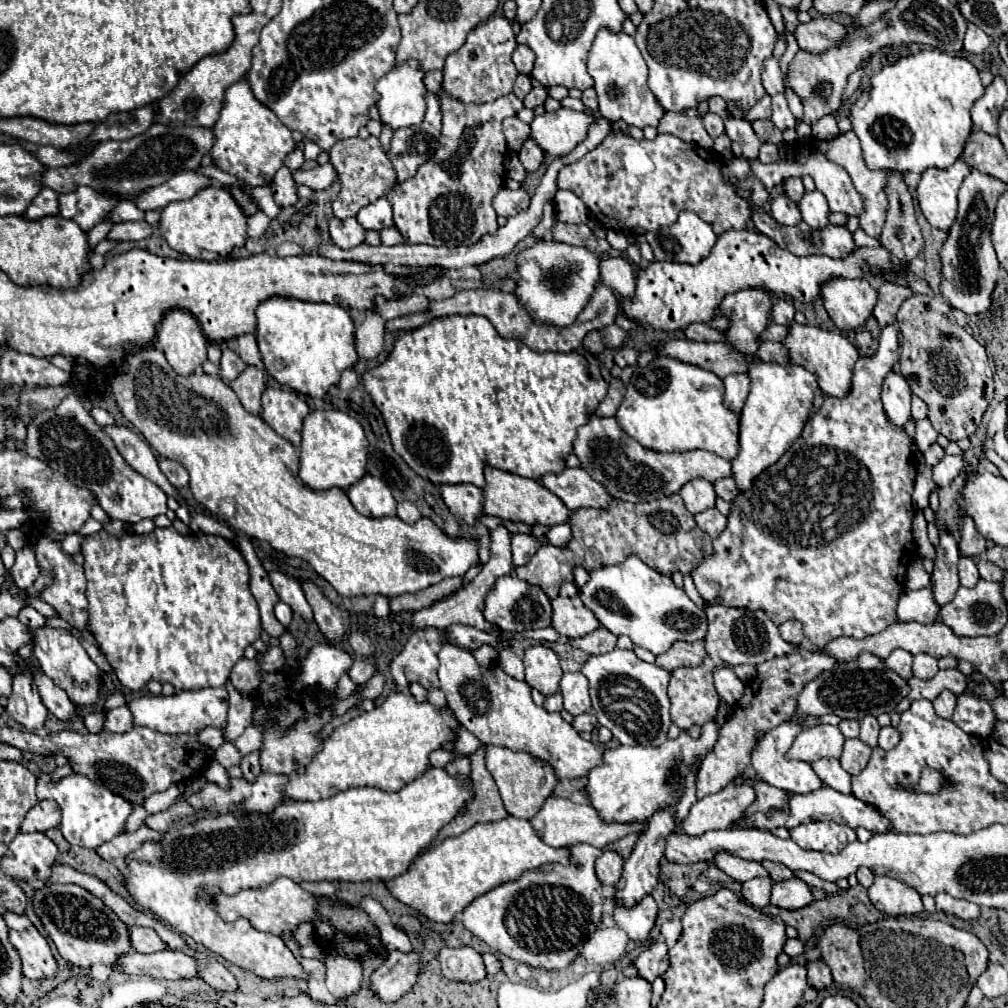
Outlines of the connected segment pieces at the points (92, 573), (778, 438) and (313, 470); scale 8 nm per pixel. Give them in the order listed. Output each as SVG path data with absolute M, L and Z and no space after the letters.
M174 526L170 528L154 528L150 534L122 534L122 536L112 536L104 530L92 534L92 536L84 536L82 540L82 548L80 548L82 556L84 556L84 574L88 580L86 586L86 598L88 598L88 632L96 638L98 648L102 650L102 654L108 658L110 666L114 668L114 674L118 676L120 684L126 686L128 690L142 690L150 680L156 680L160 684L172 684L176 690L202 690L202 688L216 688L216 686L224 686L230 670L234 668L234 664L238 660L244 658L244 648L248 644L252 644L256 638L260 638L262 626L260 626L260 612L258 612L258 604L250 592L250 568L240 552L238 546L234 546L234 542L222 538L222 536L214 536L214 534L188 534L182 536L174 530Z
M750 358L748 374L752 380L752 390L740 418L740 452L732 460L732 478L740 492L750 490L760 472L780 460L780 456L788 450L788 444L800 436L818 390L816 376L796 364L766 364Z
M314 410L304 418L298 454L298 474L304 484L314 490L328 490L334 486L346 490L366 474L368 442L362 426L352 416L340 410Z

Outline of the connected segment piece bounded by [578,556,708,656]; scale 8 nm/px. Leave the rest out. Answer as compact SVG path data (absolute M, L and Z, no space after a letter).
M628 556L624 562L614 566L602 566L590 572L590 580L580 588L578 592L582 604L598 618L600 626L610 630L612 634L620 636L626 634L632 638L632 642L644 650L650 650L652 654L664 654L676 640L684 642L696 642L706 636L706 612L694 606L694 602L686 596L684 590L676 588L670 576L664 576L652 568L648 568L640 558Z

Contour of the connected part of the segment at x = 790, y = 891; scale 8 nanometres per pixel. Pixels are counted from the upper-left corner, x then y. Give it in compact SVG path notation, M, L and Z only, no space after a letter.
M788 878L784 882L776 882L772 888L772 898L770 904L780 906L780 908L804 908L814 900L812 890L806 882L800 878Z

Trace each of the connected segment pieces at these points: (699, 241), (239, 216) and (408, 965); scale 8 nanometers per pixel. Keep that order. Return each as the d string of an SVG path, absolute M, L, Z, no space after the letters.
M688 210L680 212L672 226L636 236L636 242L648 242L652 246L656 260L686 264L704 260L712 252L716 240L718 236L712 232L712 226Z
M218 184L202 188L196 196L182 202L172 202L162 210L160 232L170 248L190 256L192 260L218 260L232 256L246 244L248 216L242 212L234 196Z
M390 952L384 964L372 974L372 990L384 1002L396 1002L400 996L412 990L420 976L422 960L418 952Z

